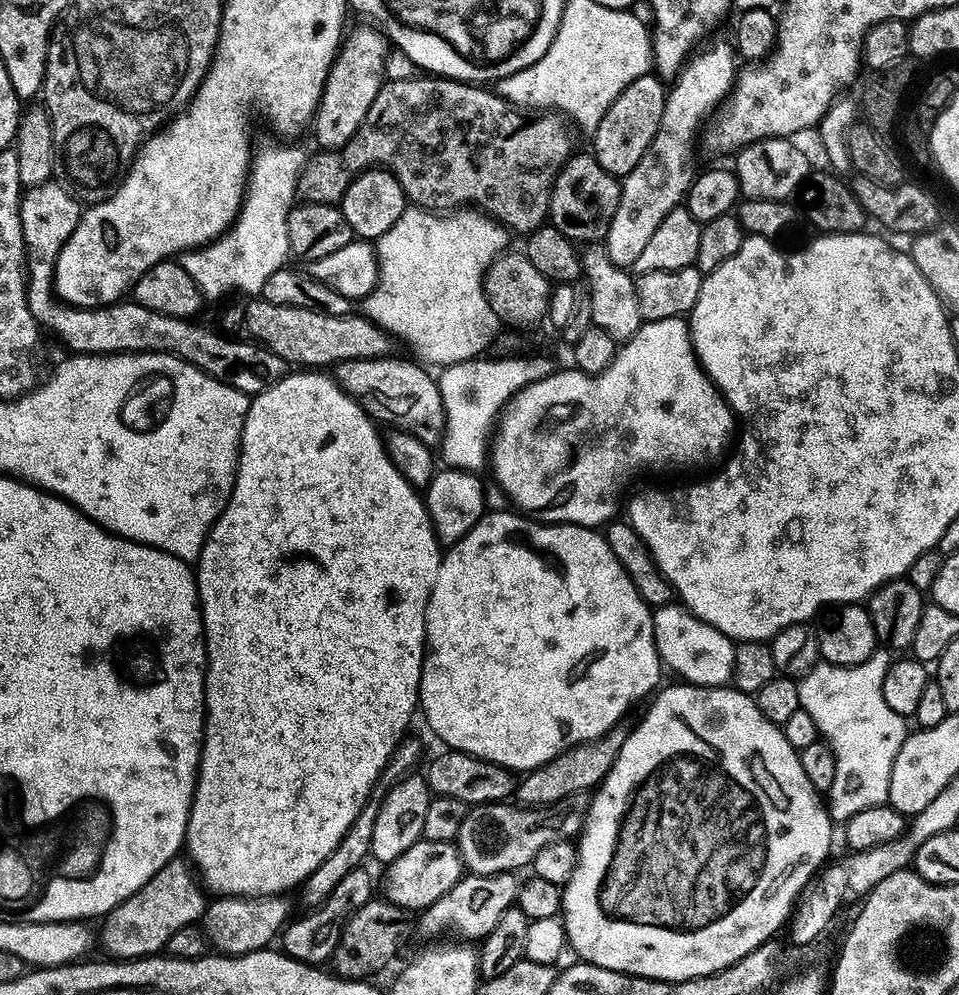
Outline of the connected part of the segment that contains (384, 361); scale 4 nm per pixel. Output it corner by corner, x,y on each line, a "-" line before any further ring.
394,357
340,362
335,365
334,378
348,395
359,401
373,421
386,422
388,426
413,434
428,447
435,447
442,441
445,426
445,410
437,379
430,376
423,365

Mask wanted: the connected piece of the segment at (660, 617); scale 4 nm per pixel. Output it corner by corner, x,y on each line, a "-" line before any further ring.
669,602
655,609
652,616
656,652
661,661
677,672
685,683
700,687
723,687
733,674
735,641
722,634
716,627
702,622
685,606

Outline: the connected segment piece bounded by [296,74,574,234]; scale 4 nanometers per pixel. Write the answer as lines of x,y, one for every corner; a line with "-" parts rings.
422,74
411,80
389,80
385,79
384,85
378,90
378,98
370,105
370,110
366,113
366,118
362,118
362,126
356,132
350,142
341,148
331,150
320,150
315,154
316,157
309,159
304,168
300,171
300,178
296,183
297,197
305,204
335,204
339,205
347,188
357,175
368,169
375,169
381,162
383,167
396,176
407,199
415,207
426,208
429,210
456,210
461,206
475,206
491,215
492,219
500,221
505,228
513,233
521,232
527,234
540,227
548,220
548,203
552,193
552,184
556,181
556,176
560,173
560,167
568,161
569,156
573,155
572,132
567,119
561,118
556,114
536,114
533,120
523,120
521,113
513,105
509,104
503,96
495,91
489,90
484,86
475,84
463,84
461,80
445,80
443,78
431,78
429,75

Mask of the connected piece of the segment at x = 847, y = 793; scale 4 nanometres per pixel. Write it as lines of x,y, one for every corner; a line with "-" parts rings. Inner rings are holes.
877,650
860,664
817,662
807,674
799,677
801,709
809,712
819,735
832,747
836,759
834,782
826,793
826,807
833,821
849,820
858,810
879,808
887,801
894,758
898,758
898,750
902,750
902,742
910,734
910,728
904,725
907,724
905,717
894,714
894,710
886,706
886,698
882,698
882,682
893,659
891,651

